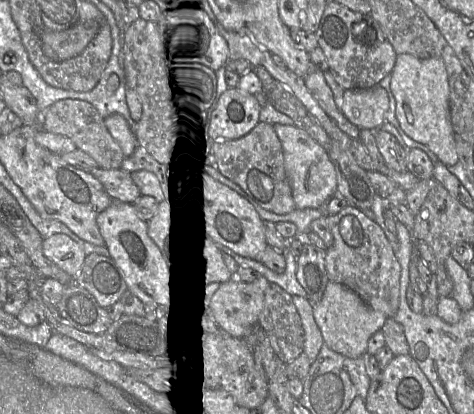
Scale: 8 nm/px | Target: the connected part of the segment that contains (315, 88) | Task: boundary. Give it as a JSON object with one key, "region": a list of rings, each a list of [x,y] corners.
{"region":[[[311,63],[311,68],[303,77],[304,83],[312,97],[337,127],[352,139],[359,139],[360,128],[353,125],[338,109],[333,93],[327,85],[324,74]]]}

